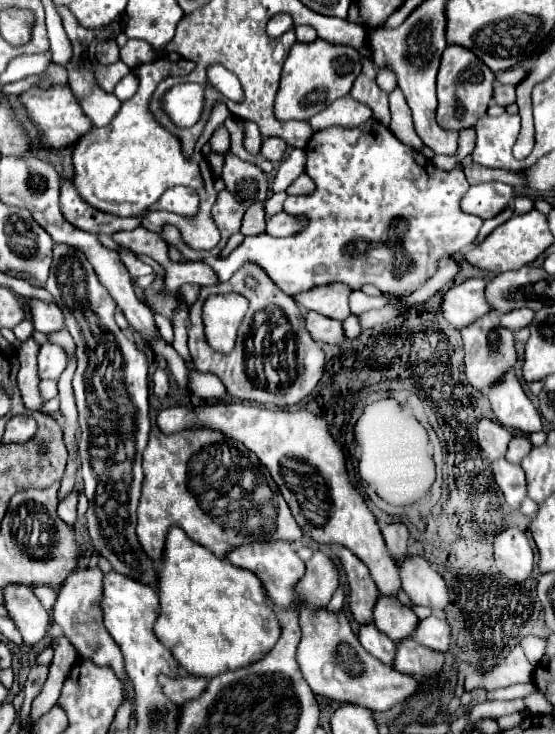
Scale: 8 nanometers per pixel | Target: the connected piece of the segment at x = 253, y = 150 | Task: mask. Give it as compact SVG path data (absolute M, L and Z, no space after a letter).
M244 122L244 148L250 152L250 154L258 154L260 152L260 146L262 146L262 136L260 136L260 130L254 122Z

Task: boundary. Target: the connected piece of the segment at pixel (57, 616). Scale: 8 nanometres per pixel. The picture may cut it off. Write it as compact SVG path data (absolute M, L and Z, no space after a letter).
M86 568L80 572L72 572L66 578L62 590L58 592L58 600L54 604L52 618L82 658L90 658L100 666L112 666L114 672L118 676L122 676L122 682L124 682L126 692L128 692L128 676L124 672L122 654L120 654L116 642L106 632L106 628L102 626L102 612L98 610L98 598L102 598L102 570L100 568Z

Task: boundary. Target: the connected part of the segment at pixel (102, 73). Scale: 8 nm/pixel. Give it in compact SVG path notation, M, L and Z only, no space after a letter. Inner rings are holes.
M118 60L118 62L114 62L114 64L108 64L108 66L98 64L98 66L96 66L96 84L98 84L104 92L114 92L116 84L118 84L128 72L130 72L130 68L128 68L122 60Z

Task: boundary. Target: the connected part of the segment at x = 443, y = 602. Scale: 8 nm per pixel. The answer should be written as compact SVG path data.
M406 556L398 562L402 590L418 606L428 606L434 612L442 612L448 606L448 590L444 578L422 556Z

